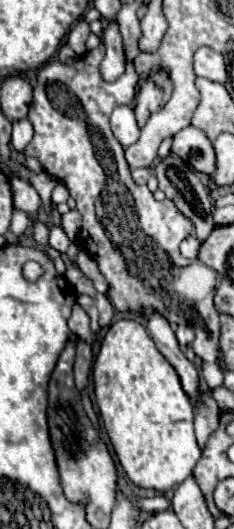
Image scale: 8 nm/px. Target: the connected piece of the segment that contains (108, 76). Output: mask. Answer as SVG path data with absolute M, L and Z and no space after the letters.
M110 20L102 32L102 44L106 46L106 56L100 64L100 76L106 82L116 82L124 72L124 44L116 20Z

